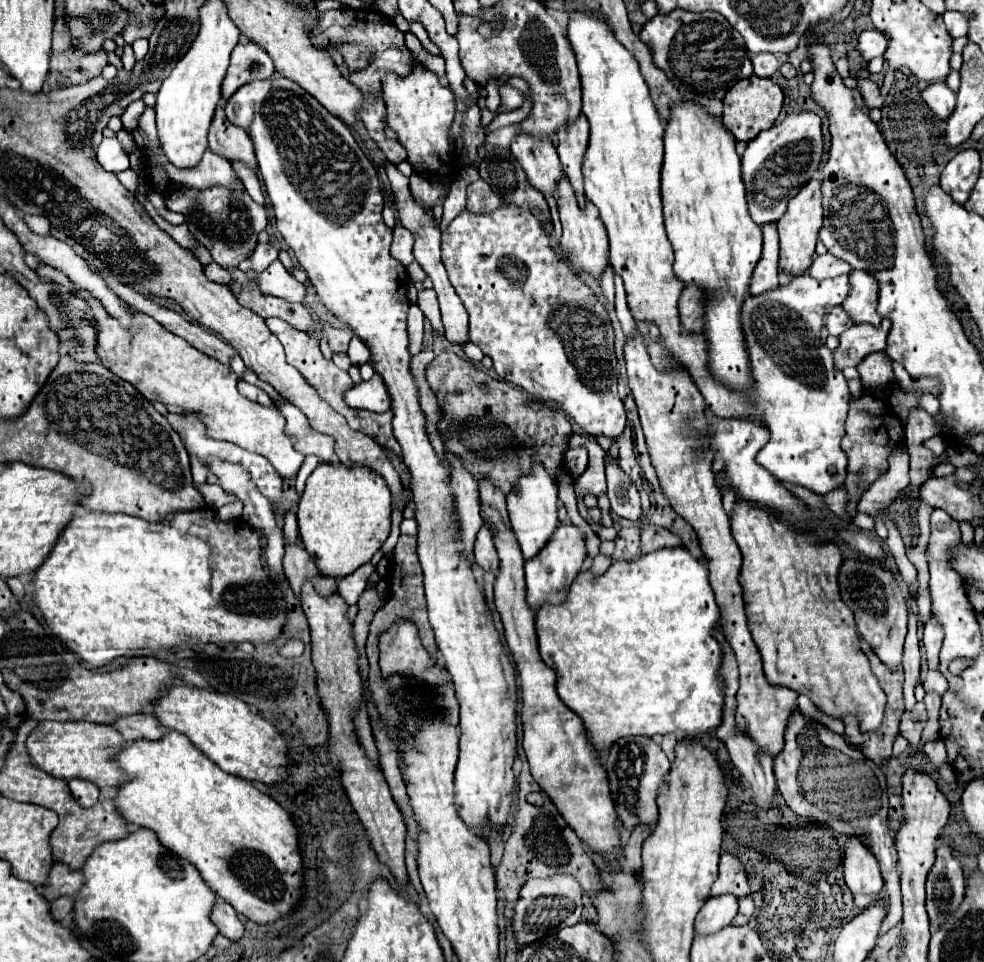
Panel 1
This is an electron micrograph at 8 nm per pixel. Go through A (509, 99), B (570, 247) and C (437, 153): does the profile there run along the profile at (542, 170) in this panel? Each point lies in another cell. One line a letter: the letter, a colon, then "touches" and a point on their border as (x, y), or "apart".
A: apart
B: touches (557, 184)
C: apart

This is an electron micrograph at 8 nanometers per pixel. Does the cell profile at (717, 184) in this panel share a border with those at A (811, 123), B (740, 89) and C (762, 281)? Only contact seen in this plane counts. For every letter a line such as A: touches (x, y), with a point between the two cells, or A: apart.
A: touches (745, 196)
B: touches (727, 129)
C: touches (752, 273)

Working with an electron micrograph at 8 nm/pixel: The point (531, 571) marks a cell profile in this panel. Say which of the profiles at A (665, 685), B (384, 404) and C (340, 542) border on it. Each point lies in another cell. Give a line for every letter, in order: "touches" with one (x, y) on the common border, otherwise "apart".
A: touches (564, 597)
B: apart
C: apart

